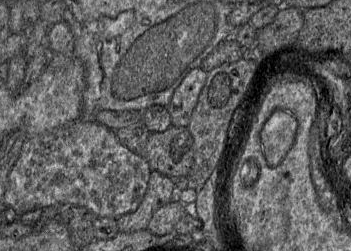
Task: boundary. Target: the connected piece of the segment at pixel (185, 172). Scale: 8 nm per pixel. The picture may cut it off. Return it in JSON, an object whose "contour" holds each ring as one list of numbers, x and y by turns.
{"contour":[[171,125,163,132,152,132,145,147,145,158,151,171,168,177,189,176,193,164,193,138,187,127]]}

